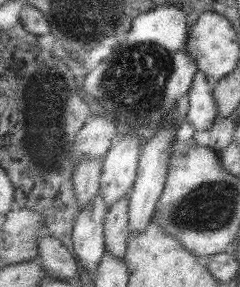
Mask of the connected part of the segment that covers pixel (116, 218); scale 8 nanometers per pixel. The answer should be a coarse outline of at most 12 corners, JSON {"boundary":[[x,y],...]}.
{"boundary":[[127,199],[103,213],[106,252],[122,260],[126,251]]}

